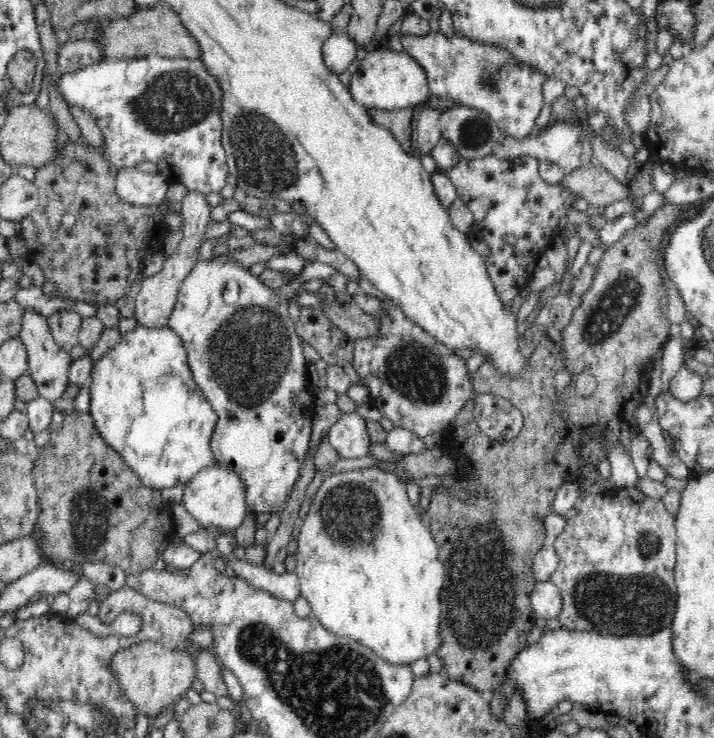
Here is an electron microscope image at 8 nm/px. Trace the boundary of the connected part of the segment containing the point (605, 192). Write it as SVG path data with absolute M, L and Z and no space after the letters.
M595 162L566 173L560 183L574 196L584 197L594 208L627 201L631 191L628 184L616 181L608 169Z

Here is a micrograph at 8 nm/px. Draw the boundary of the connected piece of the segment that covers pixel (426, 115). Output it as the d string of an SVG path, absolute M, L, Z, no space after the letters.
M427 105L418 108L418 116L416 116L416 141L414 145L420 148L420 152L430 155L432 148L438 144L441 139L440 130L440 114L441 110L432 109Z

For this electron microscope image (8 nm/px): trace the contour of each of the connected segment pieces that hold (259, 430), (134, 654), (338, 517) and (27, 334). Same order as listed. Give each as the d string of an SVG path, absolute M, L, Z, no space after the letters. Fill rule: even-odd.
M229 250L222 256L209 254L198 258L193 270L181 283L167 324L182 339L192 377L218 414L218 425L211 438L213 460L226 463L242 475L246 481L246 503L250 513L256 516L273 513L276 519L281 516L280 512L290 498L290 490L304 466L316 408L312 392L314 385L310 384L307 370L308 360L304 357L302 339L288 309L289 300L260 283L259 276L252 275L250 267L239 262L235 252ZM230 282L238 286L238 298L234 302L224 300L224 290L232 290L232 286L228 286Z
M136 640L124 650L118 650L109 659L107 668L137 714L153 719L190 690L192 679L196 676L194 662L196 659L190 648L180 646L170 649L156 641Z
M380 467L352 470L344 474L336 474L332 478L327 478L321 485L316 498L312 500L310 512L304 518L300 536L298 536L298 552L295 552L295 570L299 576L301 595L308 600L311 606L311 615L319 619L323 626L332 634L347 635L348 638L358 639L364 646L370 646L376 654L382 655L392 663L411 663L436 655L439 645L439 634L437 627L440 626L442 614L440 600L442 584L444 584L444 566L438 558L438 545L433 539L433 534L428 523L422 523L421 511L412 504L407 493L407 486L398 479L398 476L386 469L382 472Z
M25 309L20 328L18 337L26 345L28 370L32 376L32 380L36 383L36 387L38 387L39 396L50 402L62 398L62 395L69 386L68 376L70 364L73 361L69 352L60 348L55 343L51 333L51 324L48 323L48 317L36 313L34 309Z

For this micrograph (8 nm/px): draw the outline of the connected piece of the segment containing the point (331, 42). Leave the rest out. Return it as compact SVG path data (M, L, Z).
M334 32L334 34L324 42L324 64L335 73L342 73L352 64L352 60L356 60L357 49L358 46L346 33Z

